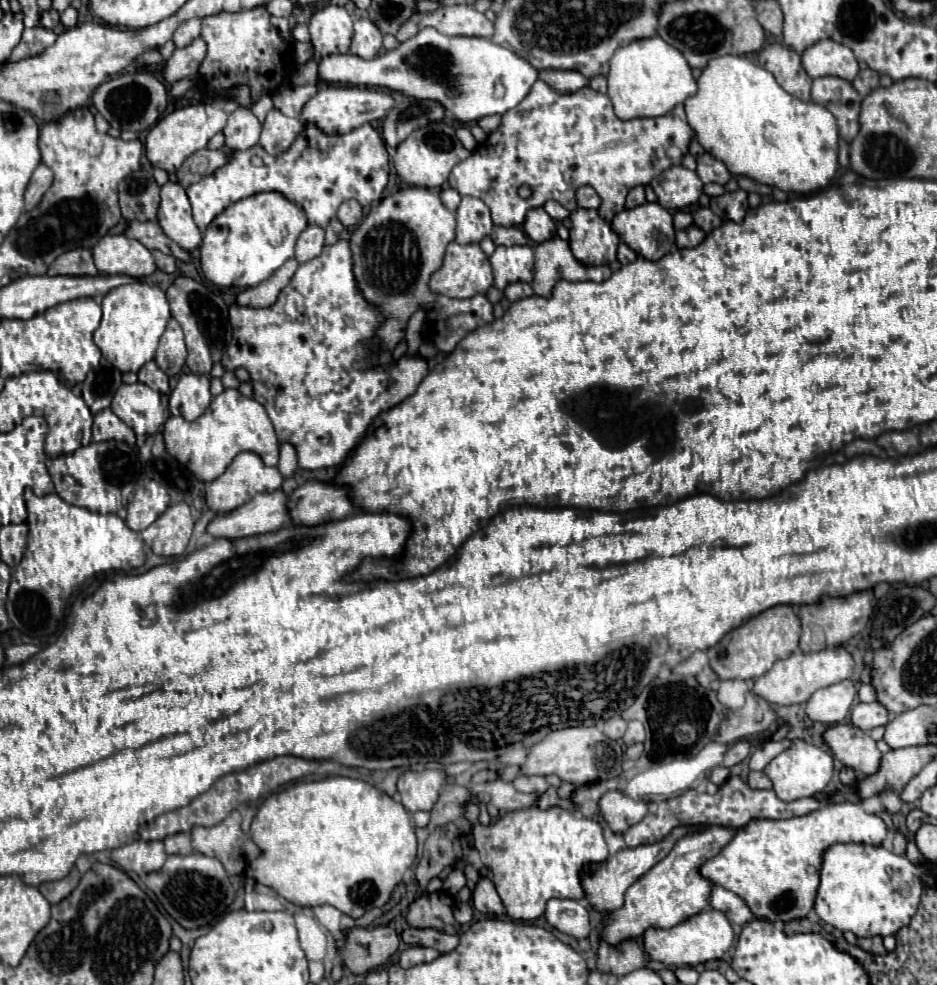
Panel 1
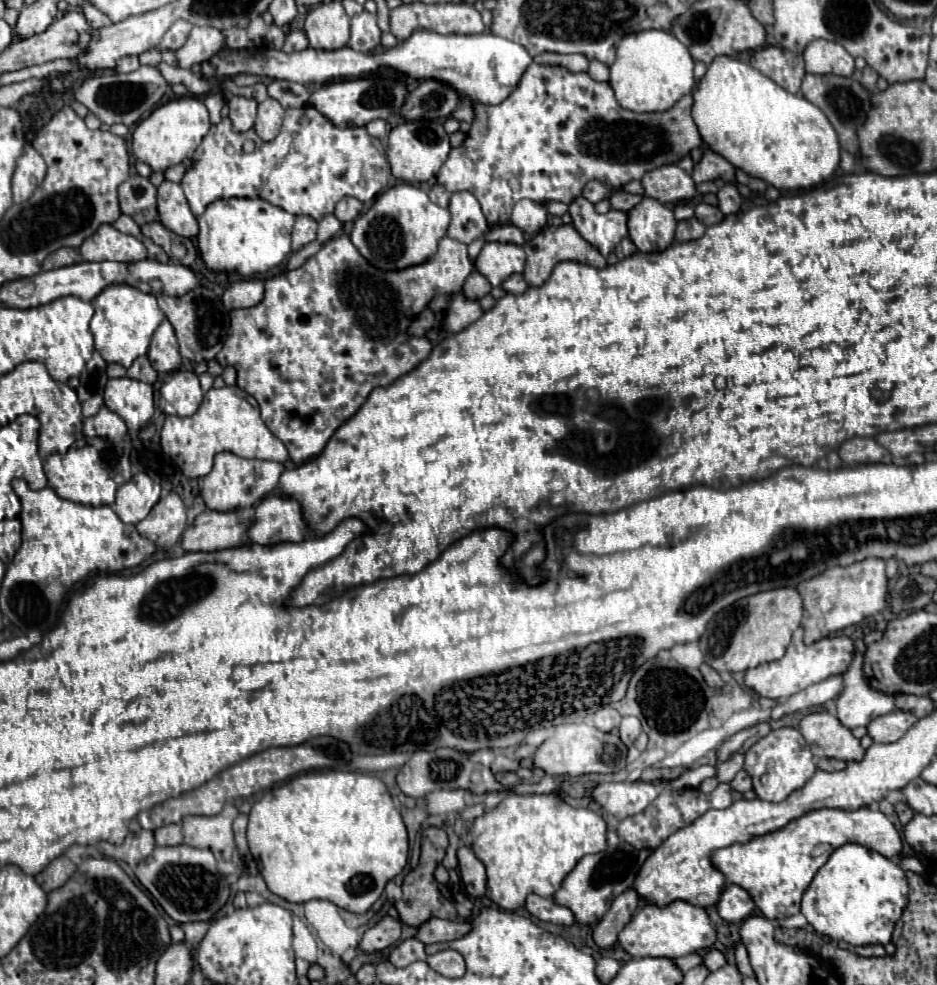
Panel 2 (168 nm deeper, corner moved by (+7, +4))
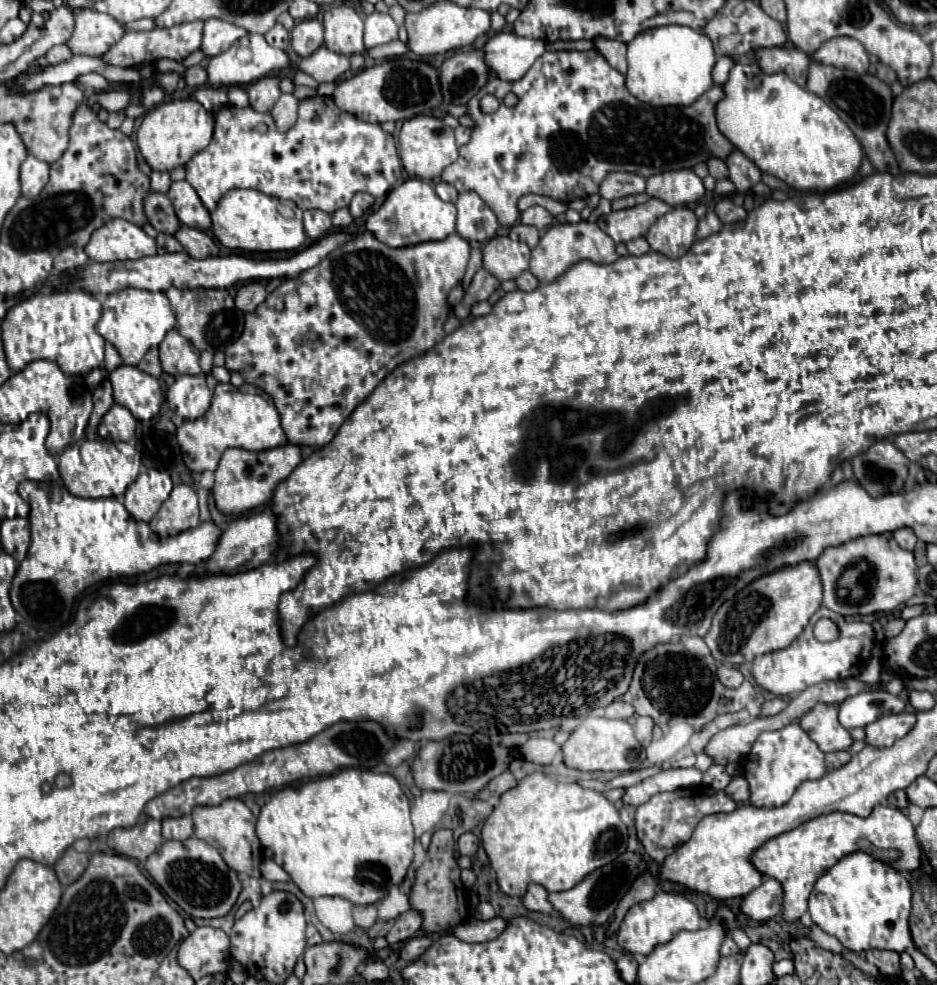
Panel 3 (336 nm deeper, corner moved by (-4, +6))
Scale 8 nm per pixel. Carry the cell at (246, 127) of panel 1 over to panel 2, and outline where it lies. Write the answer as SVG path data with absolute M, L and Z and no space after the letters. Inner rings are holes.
M229 97L229 119L233 123L235 131L249 131L255 125L257 115L257 101L245 99L245 97Z

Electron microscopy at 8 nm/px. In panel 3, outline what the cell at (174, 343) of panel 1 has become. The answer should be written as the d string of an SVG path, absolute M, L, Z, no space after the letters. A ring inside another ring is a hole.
M172 329L166 333L160 343L160 365L168 375L200 375L202 369L198 365L198 351L192 343Z

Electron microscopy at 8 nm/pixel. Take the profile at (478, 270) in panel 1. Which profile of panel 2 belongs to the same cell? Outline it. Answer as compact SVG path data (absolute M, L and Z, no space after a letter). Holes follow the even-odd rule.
M349 235L333 237L299 269L267 279L265 299L259 305L229 313L229 337L217 353L217 361L221 367L233 365L237 369L237 387L257 399L265 425L285 443L291 461L301 465L325 449L337 427L357 413L375 387L391 385L427 359L431 343L425 337L407 337L409 323L435 295L461 291L473 271L467 245L451 237L441 239L437 253L427 263L389 273L371 267L353 247Z

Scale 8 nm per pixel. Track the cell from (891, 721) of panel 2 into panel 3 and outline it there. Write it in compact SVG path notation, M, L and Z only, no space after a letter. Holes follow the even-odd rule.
M890 713L868 725L866 731L866 745L872 747L890 747L896 739L904 737L916 723L916 717L912 713Z

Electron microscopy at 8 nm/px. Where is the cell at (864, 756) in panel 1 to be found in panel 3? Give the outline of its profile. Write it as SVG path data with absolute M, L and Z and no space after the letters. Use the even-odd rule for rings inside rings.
M814 705L800 719L800 727L824 751L842 751L852 745L850 733L838 721L836 705Z

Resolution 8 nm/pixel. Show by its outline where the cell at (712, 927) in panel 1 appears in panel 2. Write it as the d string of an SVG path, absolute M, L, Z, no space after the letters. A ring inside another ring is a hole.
M675 901L661 909L655 905L643 905L629 925L619 933L619 945L633 957L685 957L703 949L713 947L717 941L717 931L707 915L707 909L695 907L685 901Z

